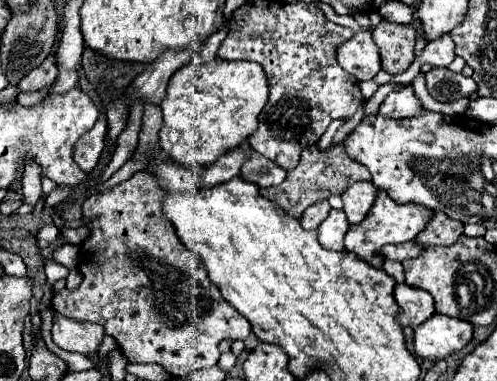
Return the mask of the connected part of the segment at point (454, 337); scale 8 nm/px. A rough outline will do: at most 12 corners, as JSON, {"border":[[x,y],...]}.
{"border":[[433,314],[415,328],[415,352],[449,358],[473,338],[473,326]]}

